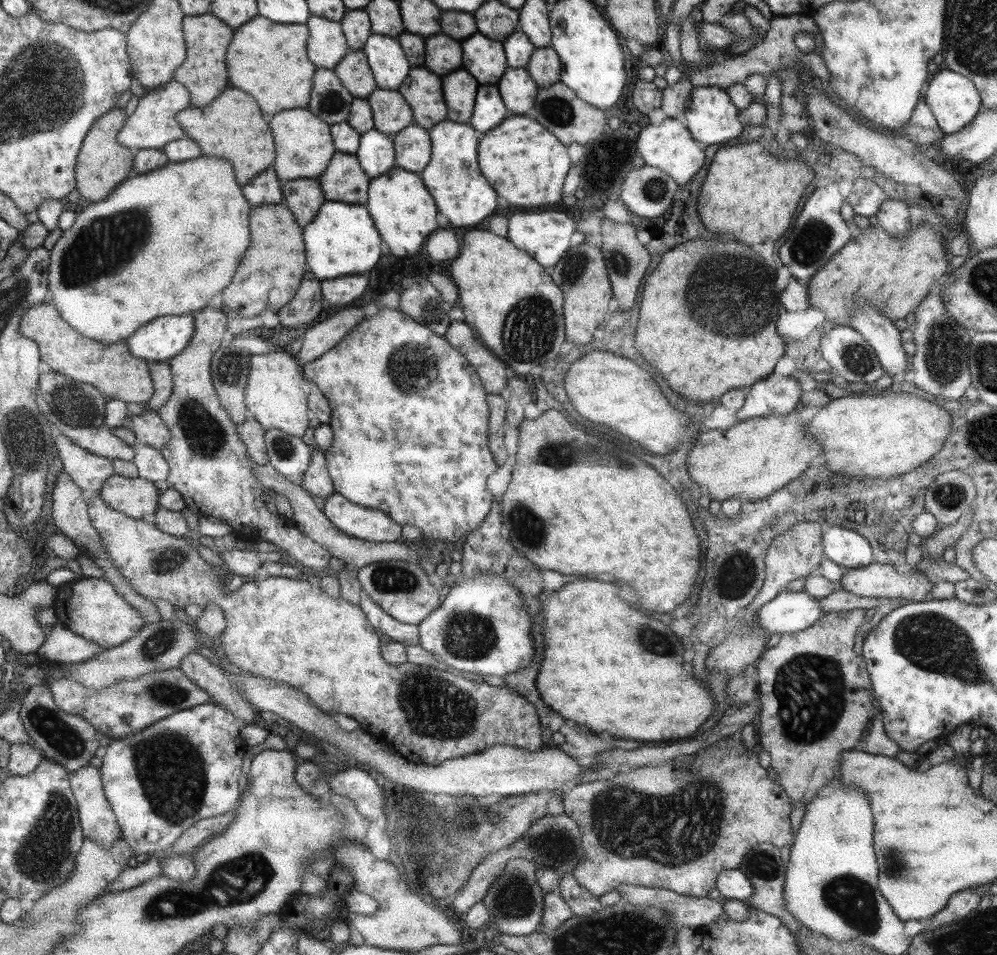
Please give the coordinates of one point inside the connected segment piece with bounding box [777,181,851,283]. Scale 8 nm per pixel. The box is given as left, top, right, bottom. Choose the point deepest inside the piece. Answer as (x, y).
(818, 233)

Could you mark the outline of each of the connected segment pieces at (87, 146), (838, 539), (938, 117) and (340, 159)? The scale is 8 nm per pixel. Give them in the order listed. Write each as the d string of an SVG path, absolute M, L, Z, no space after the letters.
M116 108L101 117L87 133L76 166L81 201L95 203L105 200L127 179L127 174L133 166L136 150L123 146L119 142L120 132L123 130L126 120L125 110Z
M826 528L823 541L826 558L841 567L855 569L872 563L872 547L856 531Z
M947 68L932 72L932 77L926 86L924 99L925 105L935 118L936 126L945 135L956 133L961 128L971 124L973 118L976 118L979 106L981 106L977 90L975 90L975 84L971 79L965 78L965 75L957 74L956 71Z
M335 152L319 183L329 201L365 204L370 178L362 171L355 155Z

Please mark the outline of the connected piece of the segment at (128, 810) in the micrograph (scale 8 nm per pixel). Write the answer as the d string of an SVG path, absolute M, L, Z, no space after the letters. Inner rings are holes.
M212 702L192 706L144 726L143 730L119 740L111 740L104 749L100 767L107 798L112 803L122 828L122 836L137 854L148 856L169 850L185 829L200 821L233 809L243 793L241 764L248 746L239 738L235 718Z

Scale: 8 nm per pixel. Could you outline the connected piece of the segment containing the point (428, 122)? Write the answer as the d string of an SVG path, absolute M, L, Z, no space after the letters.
M424 66L412 67L398 90L411 108L412 124L428 131L447 118L441 76Z

